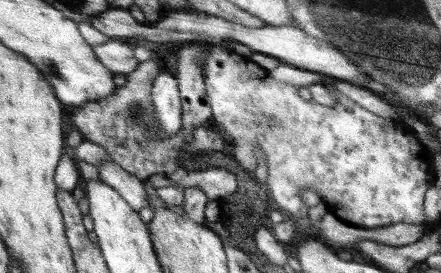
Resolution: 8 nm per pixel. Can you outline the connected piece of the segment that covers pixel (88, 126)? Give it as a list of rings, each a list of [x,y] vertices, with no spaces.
[[[158,58],[140,62],[136,69],[126,74],[126,83],[118,86],[111,96],[82,104],[82,109],[73,114],[72,123],[81,133],[83,141],[101,145],[114,162],[136,178],[144,180],[154,173],[160,173],[184,189],[202,188],[209,201],[222,201],[224,195],[234,194],[237,190],[234,175],[222,167],[214,167],[216,156],[220,157],[220,151],[224,151],[224,141],[220,139],[218,131],[214,133],[204,126],[198,126],[191,131],[193,140],[187,140],[183,125],[171,136],[161,136],[155,128],[157,121],[151,93],[162,71],[160,65]]]

